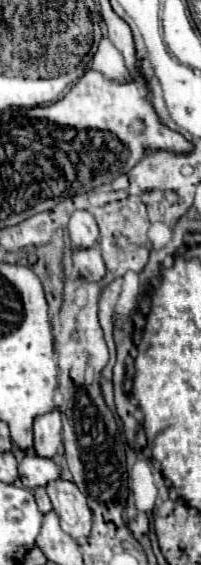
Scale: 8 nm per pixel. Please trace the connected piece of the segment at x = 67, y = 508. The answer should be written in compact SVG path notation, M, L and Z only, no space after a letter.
M56 480L54 484L48 484L46 490L56 514L60 516L62 530L78 542L86 540L92 530L92 512L86 504L86 496L76 484L66 480Z

